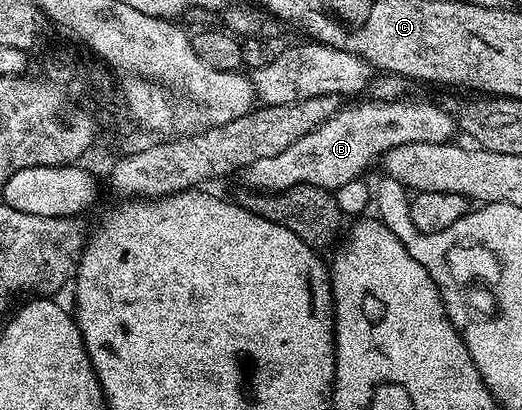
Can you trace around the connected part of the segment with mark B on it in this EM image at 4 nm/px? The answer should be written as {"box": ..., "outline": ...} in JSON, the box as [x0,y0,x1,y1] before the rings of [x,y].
{"box":[246,96,457,192],"outline":[[[404,96],[388,102],[355,100],[352,106],[344,105],[321,125],[313,128],[277,156],[265,156],[246,167],[247,182],[255,192],[278,192],[294,186],[316,186],[339,192],[342,186],[350,187],[371,165],[378,163],[389,148],[401,144],[437,144],[450,142],[456,136],[457,122],[447,115],[443,106],[427,98]]]}

